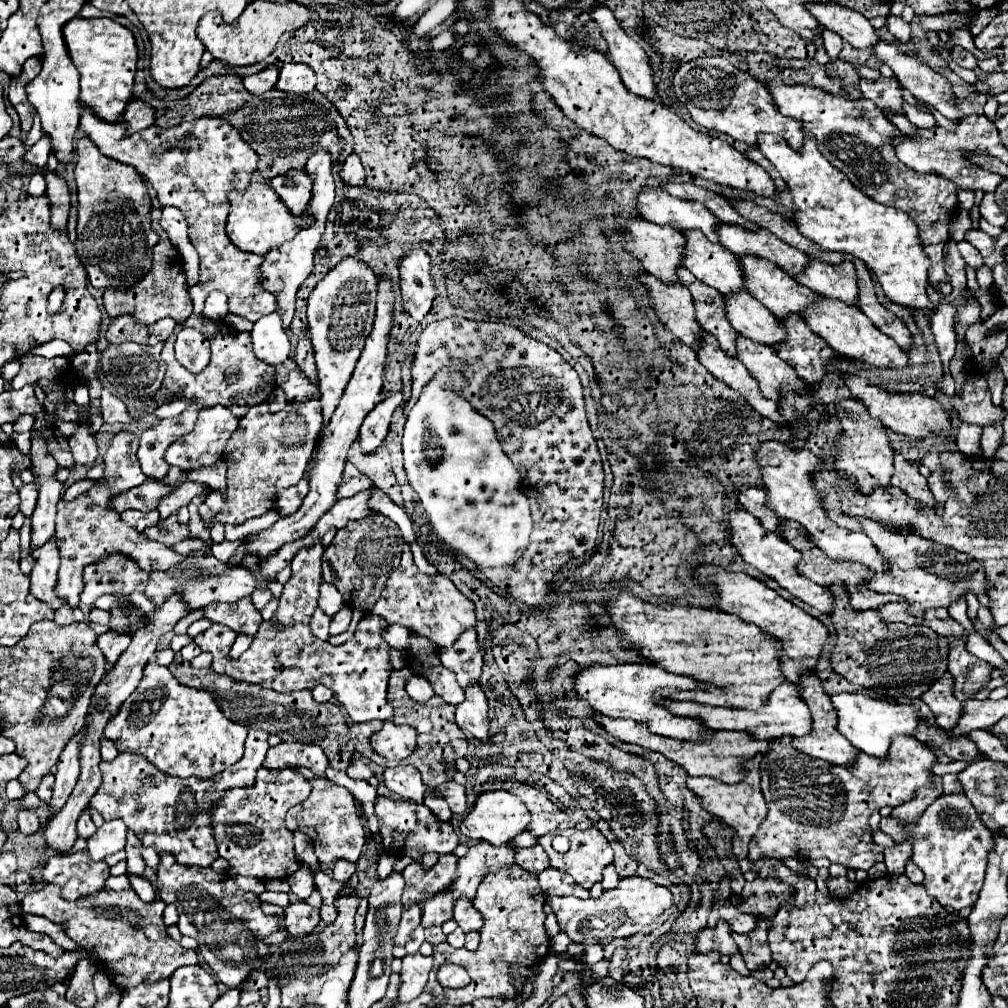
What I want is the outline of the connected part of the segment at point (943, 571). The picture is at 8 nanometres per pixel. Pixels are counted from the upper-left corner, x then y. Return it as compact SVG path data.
M858 519L862 531L870 537L870 541L878 547L878 551L888 561L888 573L876 573L868 579L868 587L878 593L894 593L902 595L914 611L926 611L934 607L948 607L952 599L964 599L968 591L974 595L988 593L988 579L984 573L984 565L980 561L970 563L948 563L948 547L922 539L918 535L902 535L884 529L880 523L870 519Z

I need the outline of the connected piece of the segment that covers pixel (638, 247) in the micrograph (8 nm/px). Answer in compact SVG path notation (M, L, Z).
M644 219L628 221L622 227L626 231L624 249L634 253L634 257L638 257L642 261L642 267L650 275L656 275L656 279L660 279L662 283L680 283L680 279L676 277L676 271L682 265L680 259L684 259L684 233L680 233L672 227L660 227L656 223L648 223Z

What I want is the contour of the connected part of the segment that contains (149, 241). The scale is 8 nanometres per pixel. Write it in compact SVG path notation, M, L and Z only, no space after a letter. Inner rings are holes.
M80 137L76 145L74 177L78 183L78 239L76 251L88 273L88 281L98 289L128 289L140 281L152 265L152 249L158 243L158 235L150 229L150 195L144 179L132 165L122 165L104 157L88 137Z

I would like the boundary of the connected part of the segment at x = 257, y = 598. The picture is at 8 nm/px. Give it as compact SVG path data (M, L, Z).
M269 589L266 590L258 590L254 591L251 595L252 603L254 607L261 611L268 603L270 603L270 599L272 599L272 593L270 593Z

